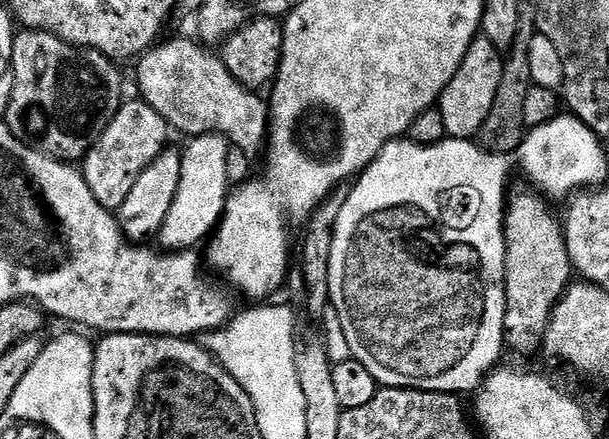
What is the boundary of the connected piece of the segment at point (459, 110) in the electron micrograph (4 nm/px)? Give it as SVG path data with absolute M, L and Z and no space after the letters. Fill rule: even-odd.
M478 35L469 46L457 74L445 86L445 90L439 95L438 110L444 119L447 136L453 140L471 140L478 137L481 130L481 122L489 115L489 109L493 107L493 98L497 96L497 82L501 82L504 57L500 49L489 42L489 38Z

